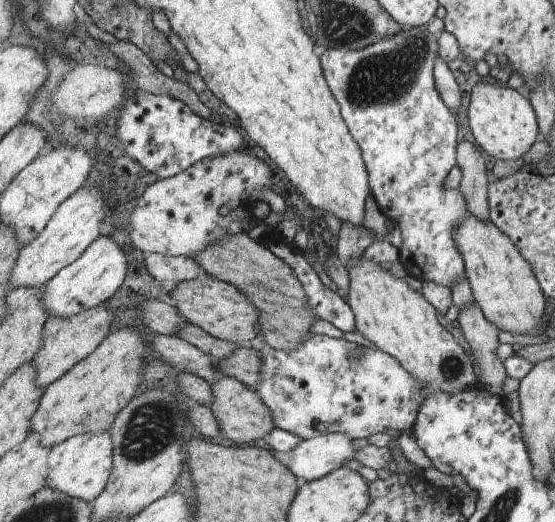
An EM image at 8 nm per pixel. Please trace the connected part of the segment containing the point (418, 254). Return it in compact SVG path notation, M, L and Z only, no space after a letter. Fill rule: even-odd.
M423 25L420 27L404 28L401 32L390 37L378 40L374 45L359 49L351 50L347 47L328 48L321 56L322 65L328 83L335 93L336 99L342 105L342 115L350 125L350 130L353 136L358 140L362 146L362 155L366 160L368 171L370 172L370 185L372 188L372 195L375 197L380 209L384 212L387 219L391 221L394 226L400 228L402 236L402 245L399 248L399 259L408 268L409 272L416 278L422 281L431 281L451 287L459 277L465 278L465 268L462 263L462 256L459 254L455 244L455 232L461 226L461 222L465 219L466 202L458 190L449 189L446 186L446 178L450 175L451 170L455 168L455 146L458 146L457 128L455 128L455 112L445 106L437 86L435 86L435 76L433 76L433 68L435 68L435 60L439 52L439 35L431 32L429 26Z

